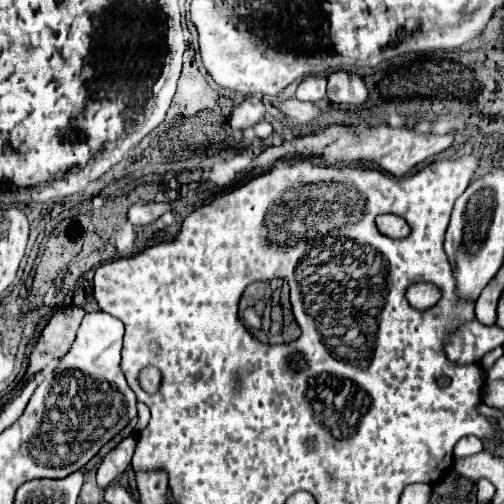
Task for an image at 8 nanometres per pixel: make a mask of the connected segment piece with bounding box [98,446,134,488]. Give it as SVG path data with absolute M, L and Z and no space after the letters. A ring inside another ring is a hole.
M116 446L112 452L108 452L98 468L98 486L106 488L112 484L112 480L116 476L120 476L127 466L130 465L134 452L134 446L130 448L130 452L120 452L122 446Z

